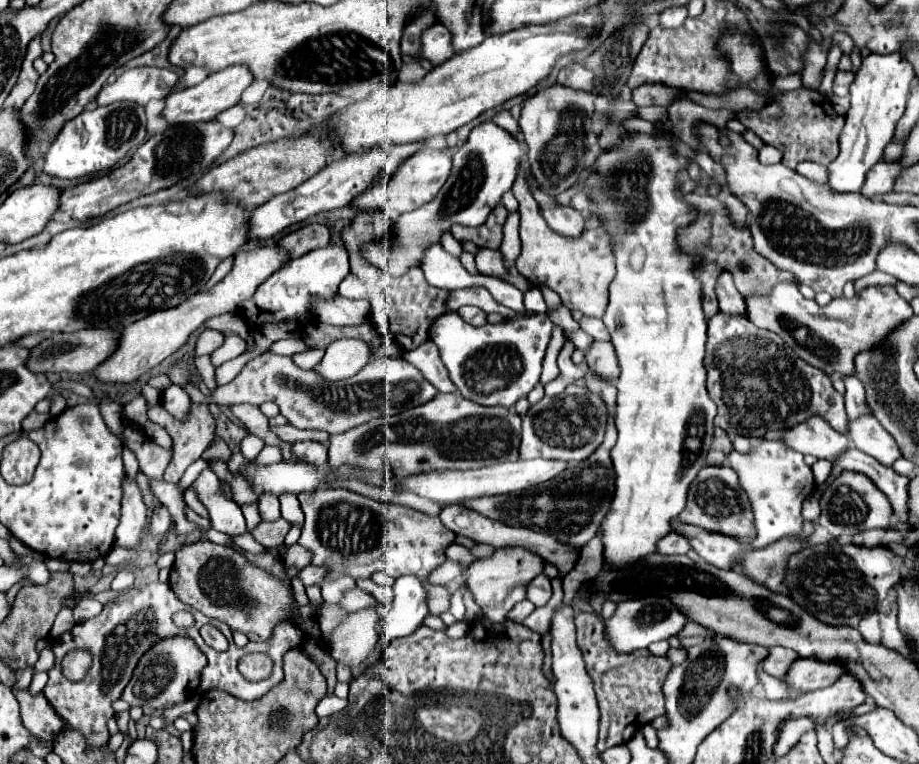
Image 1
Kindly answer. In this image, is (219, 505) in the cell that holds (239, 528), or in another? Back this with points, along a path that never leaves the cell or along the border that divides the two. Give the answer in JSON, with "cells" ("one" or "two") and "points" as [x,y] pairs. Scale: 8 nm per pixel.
{"cells":"one","points":[[232,515]]}

